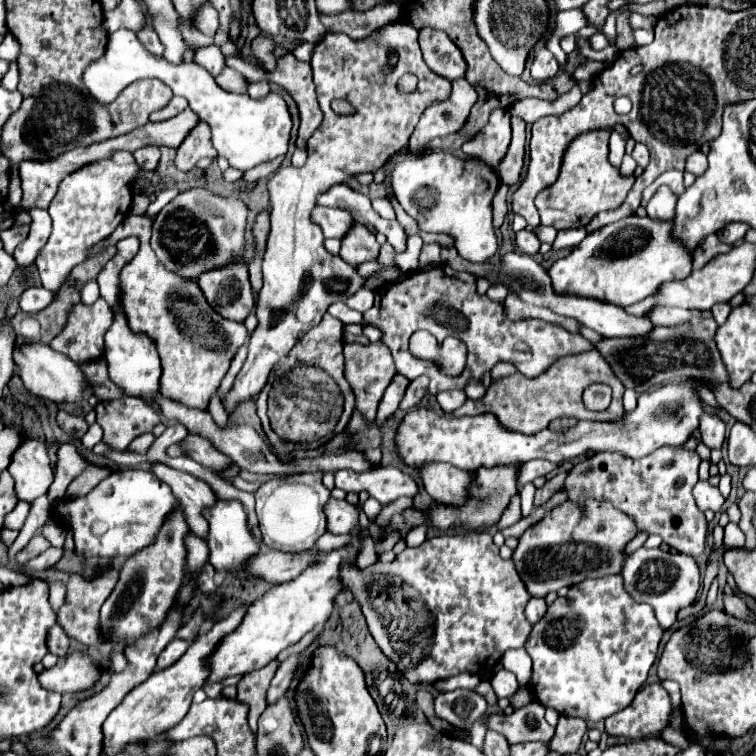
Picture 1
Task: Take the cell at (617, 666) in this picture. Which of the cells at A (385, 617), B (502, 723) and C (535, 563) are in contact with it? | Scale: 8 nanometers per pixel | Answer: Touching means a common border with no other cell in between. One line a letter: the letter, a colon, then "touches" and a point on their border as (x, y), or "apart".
A: touches (528, 635)
B: touches (539, 703)
C: touches (594, 578)

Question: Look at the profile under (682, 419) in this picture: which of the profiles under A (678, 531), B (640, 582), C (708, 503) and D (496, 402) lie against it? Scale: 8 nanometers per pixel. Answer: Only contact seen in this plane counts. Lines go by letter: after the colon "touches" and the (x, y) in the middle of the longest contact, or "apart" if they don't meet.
A: touches (634, 457)
B: apart
C: apart
D: touches (500, 423)

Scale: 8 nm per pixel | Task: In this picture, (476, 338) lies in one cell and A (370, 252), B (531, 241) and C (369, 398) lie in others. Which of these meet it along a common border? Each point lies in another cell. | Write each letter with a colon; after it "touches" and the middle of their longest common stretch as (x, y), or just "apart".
A: apart
B: apart
C: touches (390, 354)

